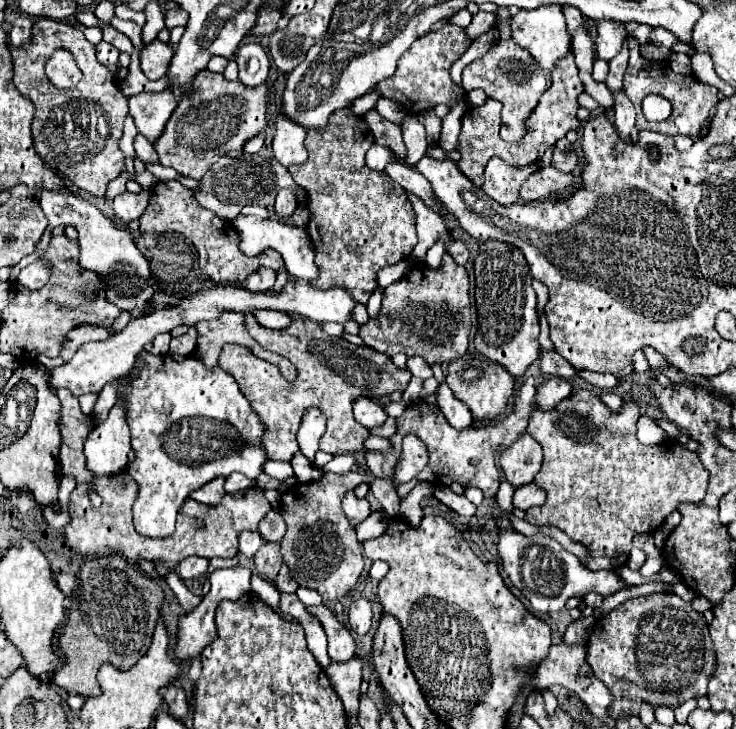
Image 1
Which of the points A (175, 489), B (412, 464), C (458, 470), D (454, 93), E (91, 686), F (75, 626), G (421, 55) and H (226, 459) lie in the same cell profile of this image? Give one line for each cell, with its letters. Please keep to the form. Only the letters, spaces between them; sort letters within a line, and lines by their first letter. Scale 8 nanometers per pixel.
A H
B
C
D G
E F

